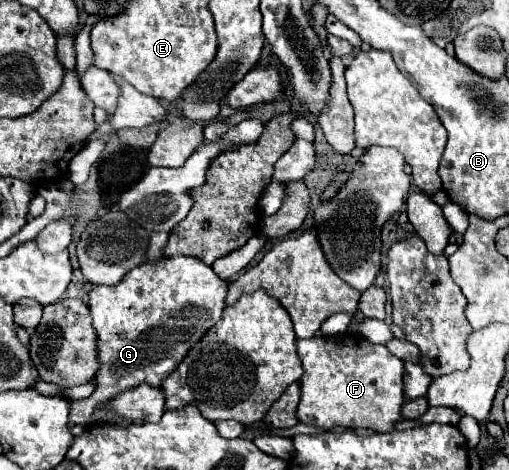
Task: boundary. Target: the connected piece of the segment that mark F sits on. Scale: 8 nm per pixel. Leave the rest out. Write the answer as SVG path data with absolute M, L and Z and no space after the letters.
M339 334L339 336L315 336L309 340L297 340L297 354L303 364L303 376L299 380L301 400L297 408L297 420L309 426L317 426L321 430L331 430L335 426L341 428L367 428L375 432L391 432L395 424L403 418L403 362L393 356L385 346L371 344L361 334Z

